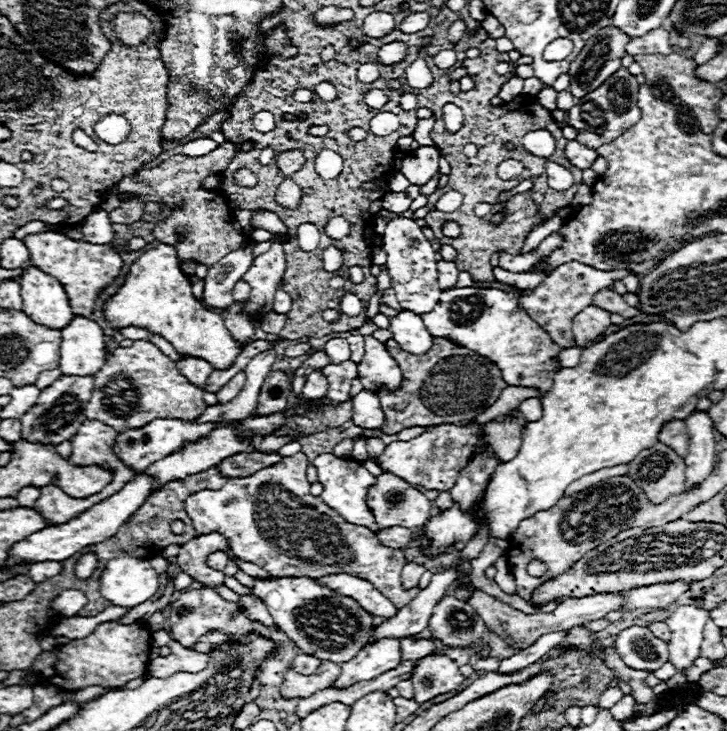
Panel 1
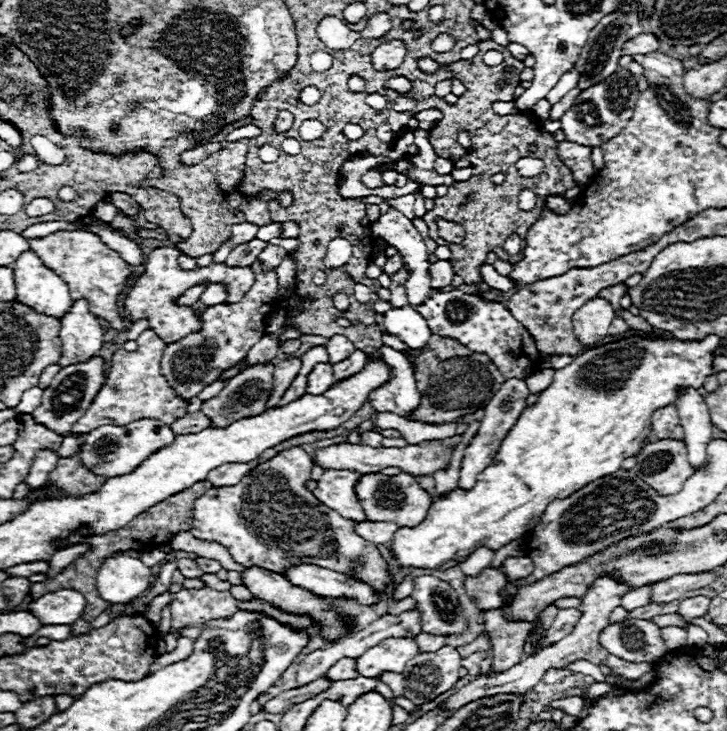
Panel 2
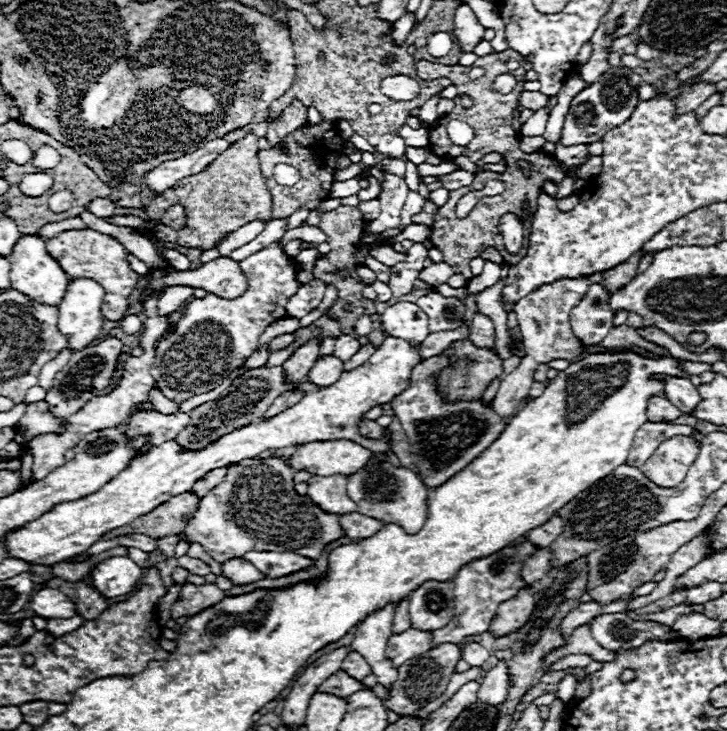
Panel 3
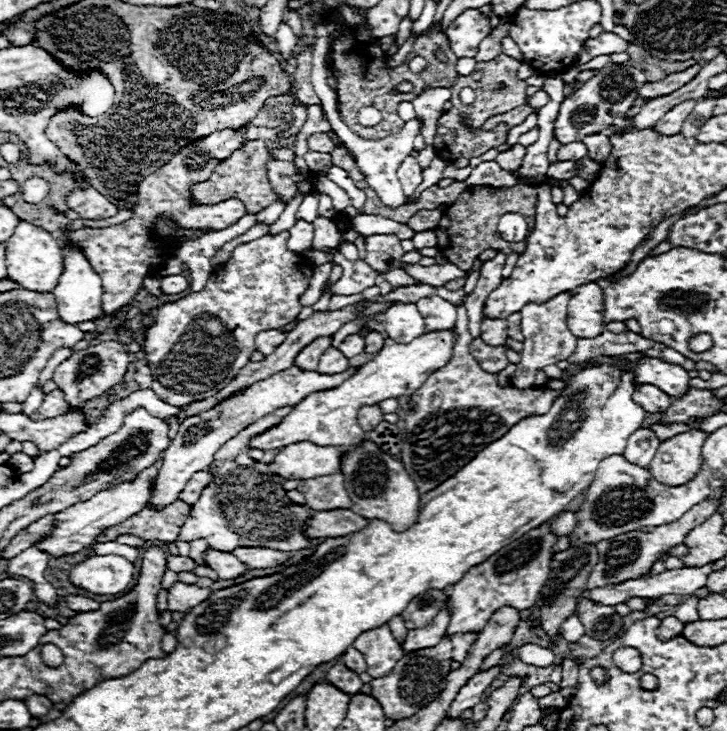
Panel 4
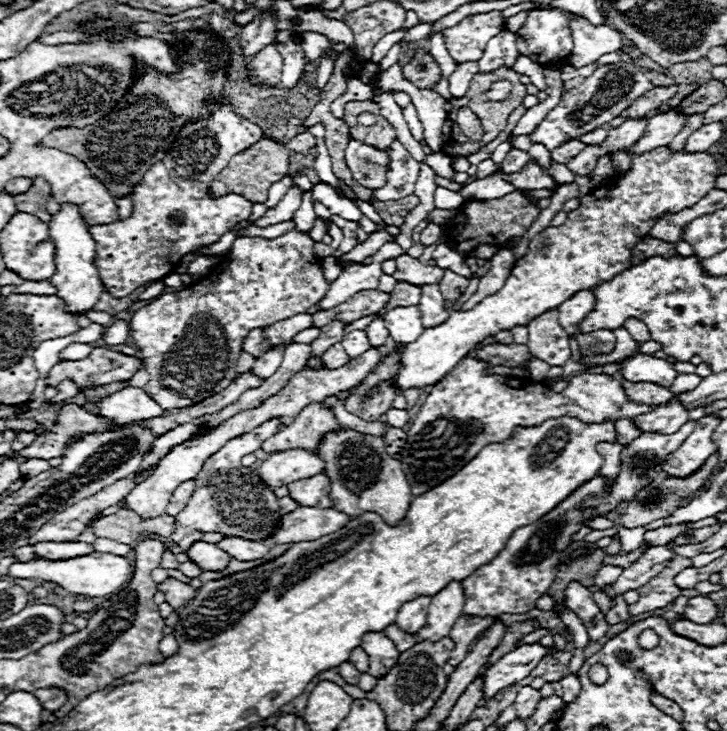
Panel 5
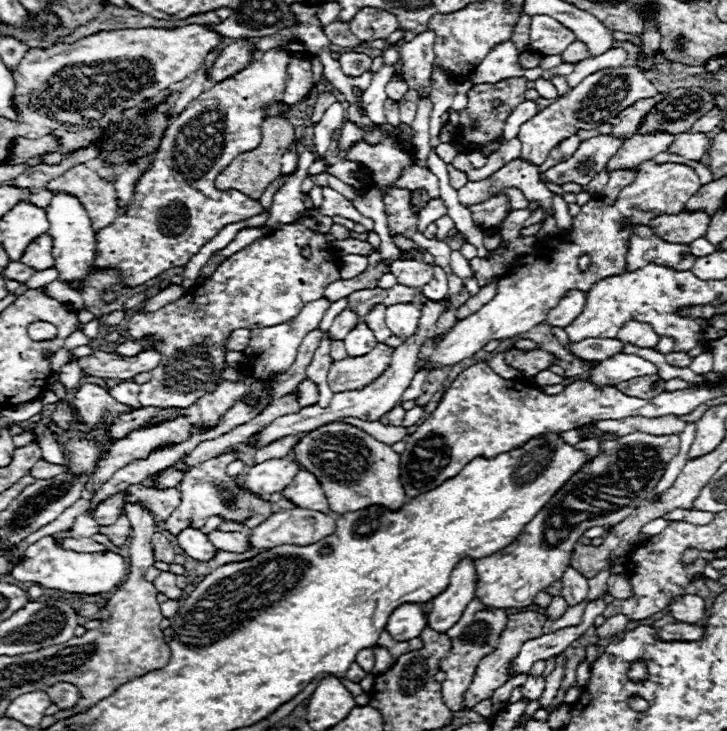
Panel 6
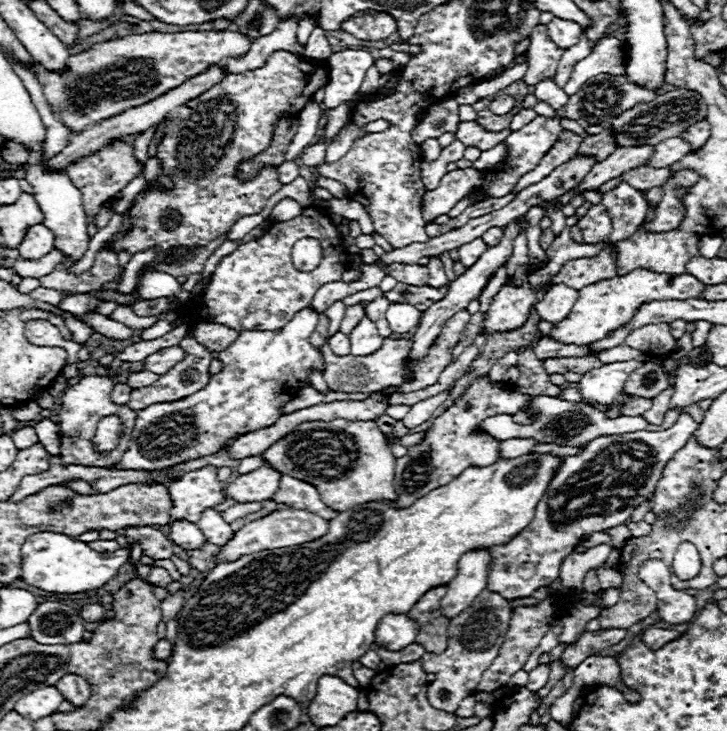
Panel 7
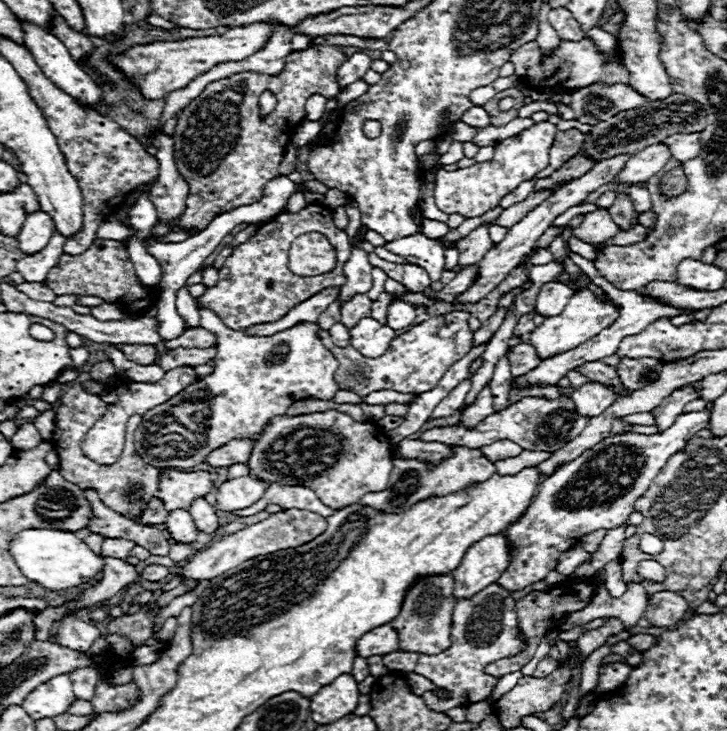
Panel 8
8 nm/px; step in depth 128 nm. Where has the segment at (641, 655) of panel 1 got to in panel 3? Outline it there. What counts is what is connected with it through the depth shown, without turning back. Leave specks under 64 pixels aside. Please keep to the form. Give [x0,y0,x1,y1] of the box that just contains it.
[592,614,670,652]

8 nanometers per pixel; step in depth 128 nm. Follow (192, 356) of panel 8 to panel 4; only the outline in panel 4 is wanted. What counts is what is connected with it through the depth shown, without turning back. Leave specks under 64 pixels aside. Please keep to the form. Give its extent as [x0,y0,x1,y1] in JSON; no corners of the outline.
[52,340,130,408]

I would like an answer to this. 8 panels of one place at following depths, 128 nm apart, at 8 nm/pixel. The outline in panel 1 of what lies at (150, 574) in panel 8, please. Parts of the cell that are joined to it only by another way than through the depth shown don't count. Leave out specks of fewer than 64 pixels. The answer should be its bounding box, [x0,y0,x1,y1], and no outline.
[168,588,254,650]

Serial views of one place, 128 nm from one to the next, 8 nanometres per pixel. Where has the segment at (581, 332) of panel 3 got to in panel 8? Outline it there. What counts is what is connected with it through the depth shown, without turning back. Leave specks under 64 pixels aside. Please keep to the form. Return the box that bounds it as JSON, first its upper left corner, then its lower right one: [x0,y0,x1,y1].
[536,282,574,316]

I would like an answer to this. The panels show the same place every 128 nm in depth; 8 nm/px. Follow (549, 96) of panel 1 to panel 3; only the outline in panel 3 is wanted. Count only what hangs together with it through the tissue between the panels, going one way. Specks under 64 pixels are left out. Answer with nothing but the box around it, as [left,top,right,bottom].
[519,91,548,111]

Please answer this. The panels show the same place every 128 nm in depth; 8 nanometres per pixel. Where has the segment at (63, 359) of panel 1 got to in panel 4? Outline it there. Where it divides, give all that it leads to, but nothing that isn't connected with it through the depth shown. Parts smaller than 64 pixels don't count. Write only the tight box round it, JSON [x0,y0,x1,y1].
[54,246,104,324]

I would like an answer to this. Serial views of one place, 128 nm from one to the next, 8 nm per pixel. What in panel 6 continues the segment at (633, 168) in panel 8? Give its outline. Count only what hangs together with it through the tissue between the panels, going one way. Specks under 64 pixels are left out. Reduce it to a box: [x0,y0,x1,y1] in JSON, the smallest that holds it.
[668,132,710,160]

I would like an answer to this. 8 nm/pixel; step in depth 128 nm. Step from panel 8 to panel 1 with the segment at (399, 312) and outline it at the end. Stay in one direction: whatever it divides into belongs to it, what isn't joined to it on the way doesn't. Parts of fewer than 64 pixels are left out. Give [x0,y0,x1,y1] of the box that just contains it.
[390,310,432,356]

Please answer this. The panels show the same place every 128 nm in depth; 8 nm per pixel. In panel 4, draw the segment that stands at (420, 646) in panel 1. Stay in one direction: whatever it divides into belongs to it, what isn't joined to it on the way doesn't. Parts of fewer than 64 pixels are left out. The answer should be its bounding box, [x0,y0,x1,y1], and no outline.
[446,524,556,636]

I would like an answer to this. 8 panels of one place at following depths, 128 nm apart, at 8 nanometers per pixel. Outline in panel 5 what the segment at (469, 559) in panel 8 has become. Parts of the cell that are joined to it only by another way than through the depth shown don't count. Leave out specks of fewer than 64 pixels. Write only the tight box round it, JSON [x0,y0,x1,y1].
[416,582,464,642]

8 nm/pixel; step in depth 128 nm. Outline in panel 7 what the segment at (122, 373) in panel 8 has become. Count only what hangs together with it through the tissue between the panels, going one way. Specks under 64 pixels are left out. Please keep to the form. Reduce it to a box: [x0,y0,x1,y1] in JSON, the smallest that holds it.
[128,370,158,388]

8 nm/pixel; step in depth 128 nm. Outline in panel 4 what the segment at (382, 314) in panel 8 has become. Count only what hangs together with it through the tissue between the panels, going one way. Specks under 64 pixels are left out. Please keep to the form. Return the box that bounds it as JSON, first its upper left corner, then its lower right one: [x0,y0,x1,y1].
[364,330,384,354]

